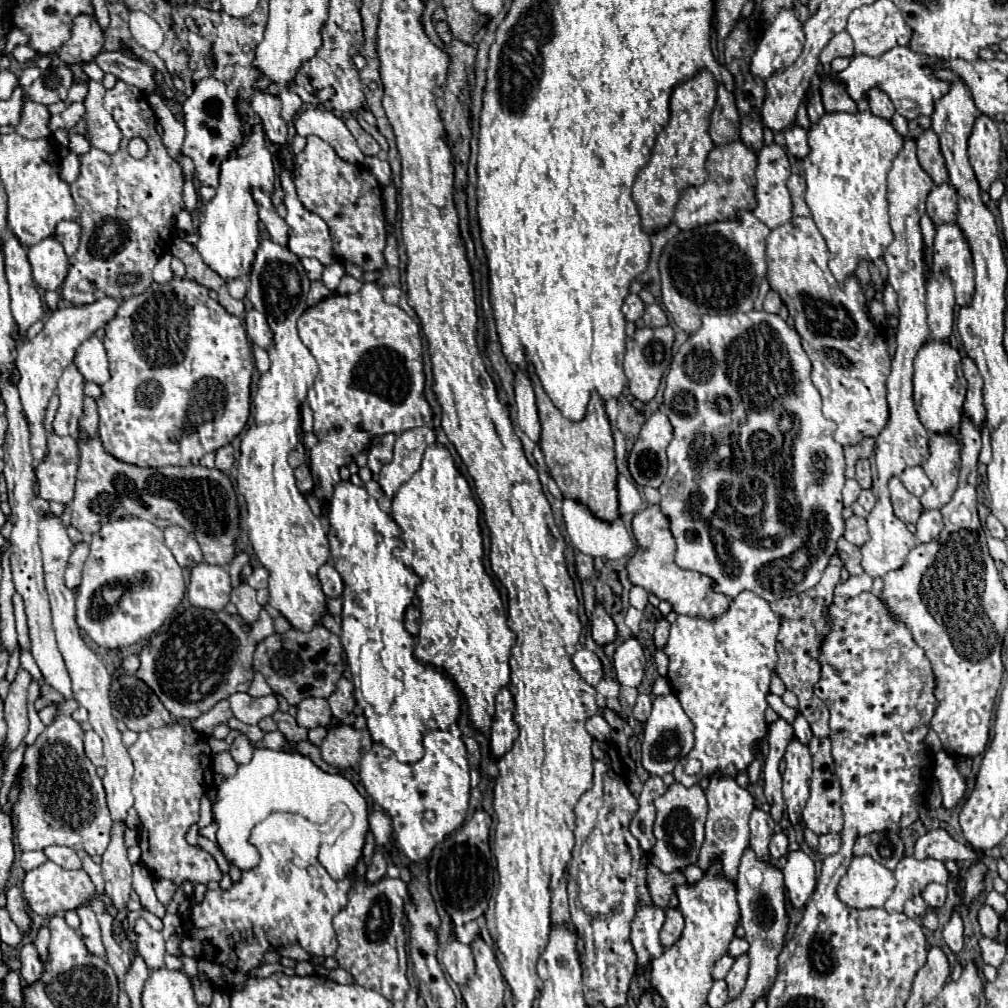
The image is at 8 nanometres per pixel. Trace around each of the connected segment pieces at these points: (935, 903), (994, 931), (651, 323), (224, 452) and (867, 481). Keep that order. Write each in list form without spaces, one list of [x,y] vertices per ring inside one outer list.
[[[928,883],[926,889],[922,891],[922,897],[930,909],[938,909],[946,901],[946,885],[940,883]]]
[[[984,905],[978,913],[978,921],[980,921],[980,927],[982,927],[982,935],[990,935],[990,939],[994,939],[994,935],[998,935],[998,915],[994,913],[992,907]]]
[[[646,305],[646,311],[644,311],[644,323],[646,327],[662,327],[662,325],[668,325],[668,317],[666,313],[660,309],[660,305]]]
[[[232,445],[220,447],[220,449],[216,451],[214,461],[216,461],[216,469],[220,469],[222,473],[230,473],[230,469],[232,469],[232,465],[234,465],[234,449],[232,449]]]
[[[864,459],[864,461],[858,461],[856,463],[856,481],[860,483],[862,489],[870,489],[872,487],[872,475],[870,475],[870,463]]]

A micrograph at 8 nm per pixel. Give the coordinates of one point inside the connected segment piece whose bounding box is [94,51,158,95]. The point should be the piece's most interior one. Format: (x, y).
(126, 68)

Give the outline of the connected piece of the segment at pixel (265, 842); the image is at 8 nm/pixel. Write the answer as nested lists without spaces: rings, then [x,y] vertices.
[[[272,813],[254,827],[250,843],[262,857],[260,865],[244,871],[240,883],[228,891],[206,893],[207,885],[196,885],[192,917],[184,923],[194,939],[208,941],[216,949],[214,955],[198,961],[198,977],[212,979],[216,987],[242,987],[248,977],[254,977],[252,967],[264,963],[266,951],[298,943],[312,955],[328,957],[338,947],[332,917],[346,905],[352,881],[334,881],[318,863],[318,825],[302,815]]]

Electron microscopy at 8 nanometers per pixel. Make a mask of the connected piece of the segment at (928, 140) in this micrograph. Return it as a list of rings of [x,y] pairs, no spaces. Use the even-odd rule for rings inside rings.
[[[932,129],[924,131],[916,139],[918,147],[918,161],[922,169],[932,177],[936,185],[942,185],[948,181],[948,171],[946,171],[946,161],[942,159],[942,151],[938,147],[938,135],[934,135]]]

